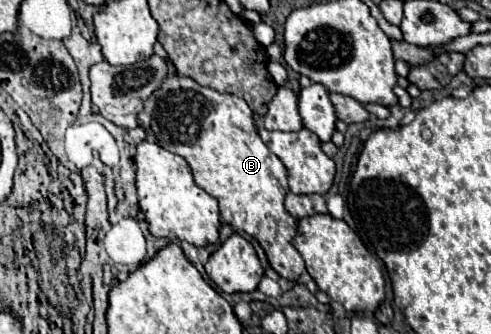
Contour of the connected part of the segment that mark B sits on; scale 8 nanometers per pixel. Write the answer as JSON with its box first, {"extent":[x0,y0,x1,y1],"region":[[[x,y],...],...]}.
{"extent":[138,75,306,281],"region":[[[168,75],[144,101],[138,123],[144,127],[148,141],[186,159],[196,185],[216,197],[224,223],[256,237],[272,269],[284,279],[298,281],[306,267],[292,245],[298,223],[284,209],[284,197],[290,191],[288,173],[258,137],[252,109],[242,97],[218,93],[190,77]]]}

